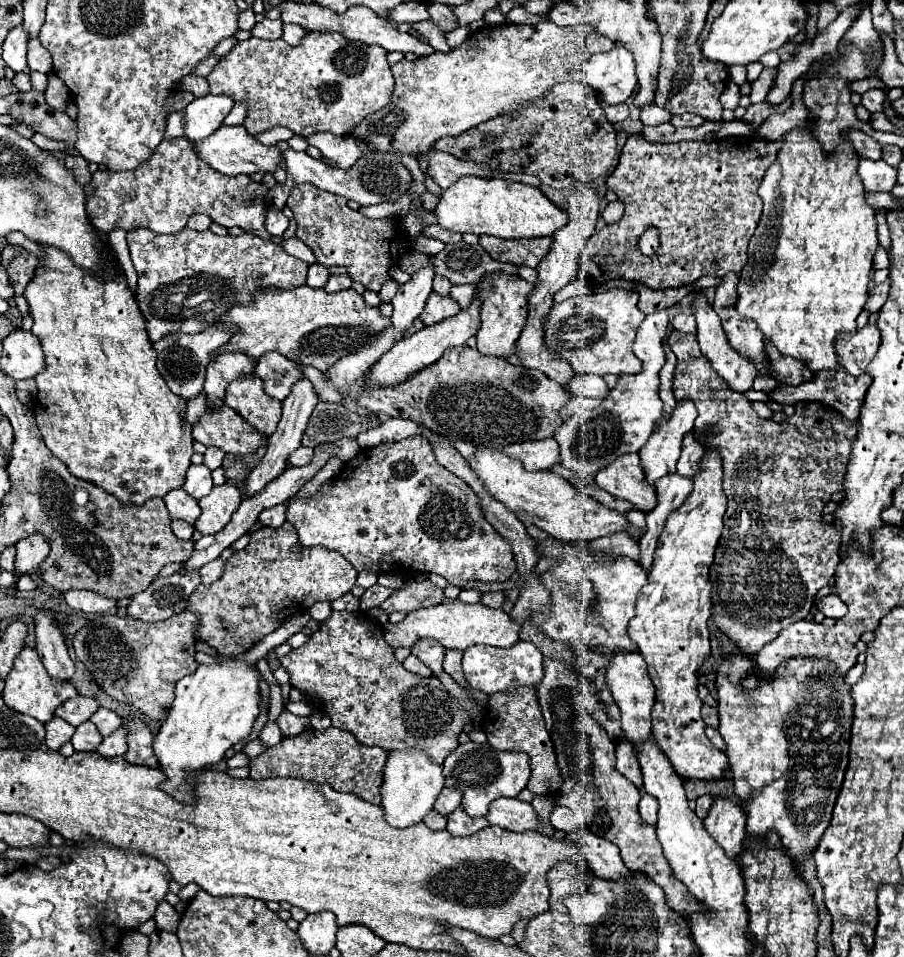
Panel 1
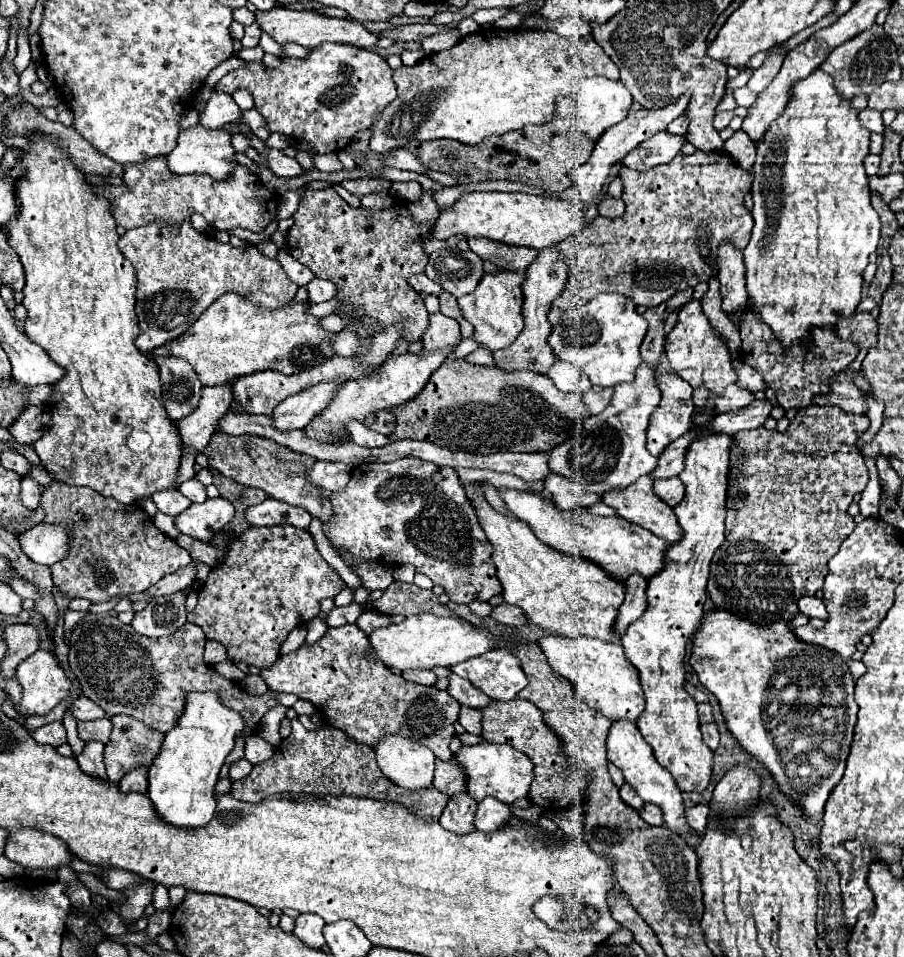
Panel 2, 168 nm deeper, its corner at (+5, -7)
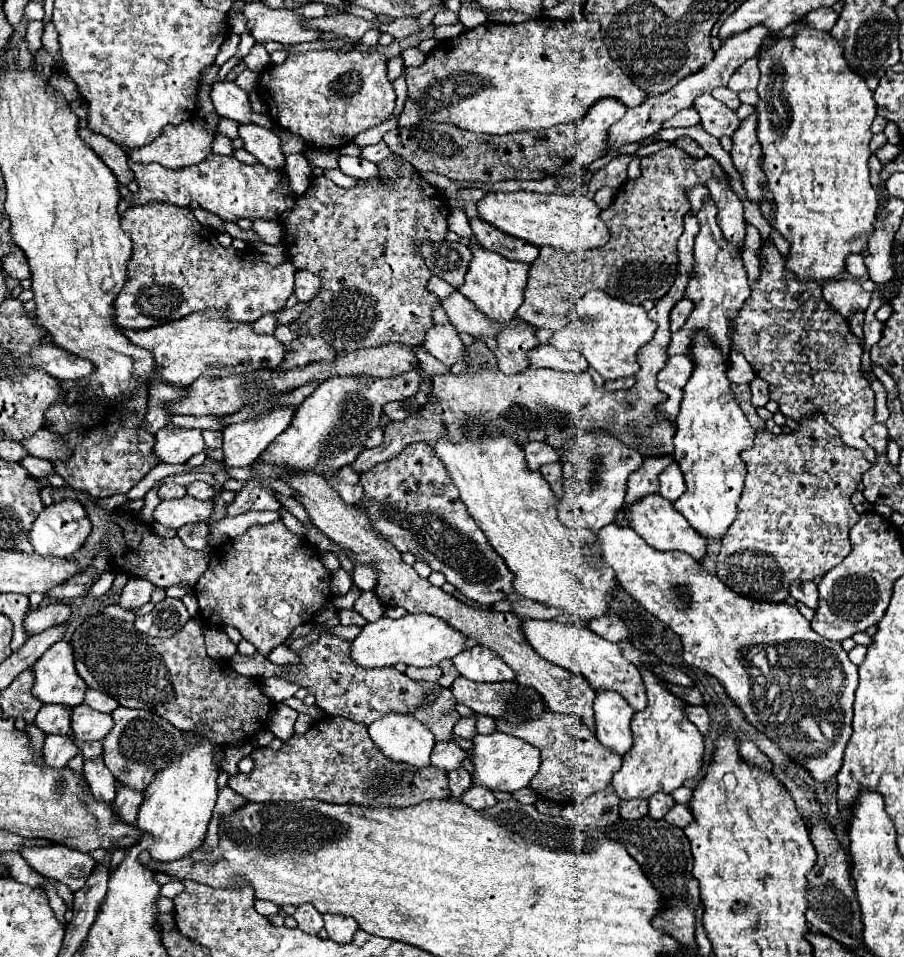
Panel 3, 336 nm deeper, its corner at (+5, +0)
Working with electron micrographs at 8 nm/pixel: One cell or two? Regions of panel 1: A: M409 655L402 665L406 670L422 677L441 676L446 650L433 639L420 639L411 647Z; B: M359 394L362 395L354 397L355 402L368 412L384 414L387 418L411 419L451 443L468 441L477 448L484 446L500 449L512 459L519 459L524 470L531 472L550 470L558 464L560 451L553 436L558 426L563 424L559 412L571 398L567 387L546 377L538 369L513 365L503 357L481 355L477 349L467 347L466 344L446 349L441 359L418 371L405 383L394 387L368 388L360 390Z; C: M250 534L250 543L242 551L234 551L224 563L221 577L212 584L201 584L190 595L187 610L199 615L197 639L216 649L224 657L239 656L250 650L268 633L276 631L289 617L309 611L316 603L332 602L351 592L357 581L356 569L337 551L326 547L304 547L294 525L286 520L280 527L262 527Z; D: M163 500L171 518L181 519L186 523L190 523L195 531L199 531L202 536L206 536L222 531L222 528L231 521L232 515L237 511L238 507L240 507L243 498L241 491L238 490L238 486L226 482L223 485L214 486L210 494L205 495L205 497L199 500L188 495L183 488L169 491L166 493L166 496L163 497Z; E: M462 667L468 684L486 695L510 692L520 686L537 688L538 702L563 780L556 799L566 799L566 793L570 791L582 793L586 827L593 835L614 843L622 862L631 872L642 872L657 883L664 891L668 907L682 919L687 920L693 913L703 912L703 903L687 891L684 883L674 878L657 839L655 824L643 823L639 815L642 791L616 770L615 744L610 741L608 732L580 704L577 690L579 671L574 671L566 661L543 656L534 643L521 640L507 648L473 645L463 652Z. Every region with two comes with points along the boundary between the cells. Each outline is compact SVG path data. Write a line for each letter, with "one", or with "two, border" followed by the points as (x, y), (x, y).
A: two, border (412, 654), (417, 656), (432, 673)
B: two, border (552, 438), (546, 437), (537, 440), (514, 442), (505, 444), (500, 449)
C: one
D: two, border (198, 500), (197, 503), (200, 511), (193, 522), (193, 526)
E: two, border (543, 656), (543, 675), (537, 682), (537, 687)

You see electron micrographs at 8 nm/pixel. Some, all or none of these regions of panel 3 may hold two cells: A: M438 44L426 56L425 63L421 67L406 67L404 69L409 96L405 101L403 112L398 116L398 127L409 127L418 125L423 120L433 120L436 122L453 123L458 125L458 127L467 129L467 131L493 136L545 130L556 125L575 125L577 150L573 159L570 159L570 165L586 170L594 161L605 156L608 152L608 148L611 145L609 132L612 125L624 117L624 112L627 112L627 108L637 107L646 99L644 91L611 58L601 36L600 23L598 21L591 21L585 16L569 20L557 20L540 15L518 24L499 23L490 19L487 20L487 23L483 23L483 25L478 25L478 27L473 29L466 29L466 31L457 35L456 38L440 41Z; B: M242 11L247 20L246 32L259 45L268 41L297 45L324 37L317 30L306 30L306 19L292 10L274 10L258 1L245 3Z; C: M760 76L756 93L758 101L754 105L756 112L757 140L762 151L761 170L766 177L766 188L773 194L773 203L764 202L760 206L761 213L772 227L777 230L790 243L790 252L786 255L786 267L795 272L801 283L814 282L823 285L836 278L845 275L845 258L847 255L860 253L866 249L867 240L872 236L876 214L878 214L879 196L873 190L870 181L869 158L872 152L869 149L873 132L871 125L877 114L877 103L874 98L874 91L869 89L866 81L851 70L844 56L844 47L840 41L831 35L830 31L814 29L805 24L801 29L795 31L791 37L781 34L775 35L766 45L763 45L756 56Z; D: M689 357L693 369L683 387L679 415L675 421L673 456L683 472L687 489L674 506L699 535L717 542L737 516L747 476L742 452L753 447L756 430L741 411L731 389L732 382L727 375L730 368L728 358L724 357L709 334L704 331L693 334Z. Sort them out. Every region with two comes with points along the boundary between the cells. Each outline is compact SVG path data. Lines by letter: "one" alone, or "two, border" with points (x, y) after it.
A: two, border (626, 108), (615, 98), (606, 97), (600, 99), (577, 122), (576, 130)
B: one
C: one
D: one

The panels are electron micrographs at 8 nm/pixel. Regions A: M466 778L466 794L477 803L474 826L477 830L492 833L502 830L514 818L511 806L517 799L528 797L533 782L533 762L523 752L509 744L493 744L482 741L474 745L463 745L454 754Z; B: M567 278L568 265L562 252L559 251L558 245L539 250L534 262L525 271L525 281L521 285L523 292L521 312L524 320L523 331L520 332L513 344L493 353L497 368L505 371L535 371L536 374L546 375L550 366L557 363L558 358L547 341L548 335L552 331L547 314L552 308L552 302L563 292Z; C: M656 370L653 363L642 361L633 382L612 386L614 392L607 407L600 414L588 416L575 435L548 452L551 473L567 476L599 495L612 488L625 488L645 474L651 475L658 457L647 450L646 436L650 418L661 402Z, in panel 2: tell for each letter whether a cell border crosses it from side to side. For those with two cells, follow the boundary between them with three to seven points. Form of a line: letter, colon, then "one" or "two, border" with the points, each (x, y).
A: two, border (477, 803), (481, 799), (491, 796), (509, 804)
B: one
C: one

